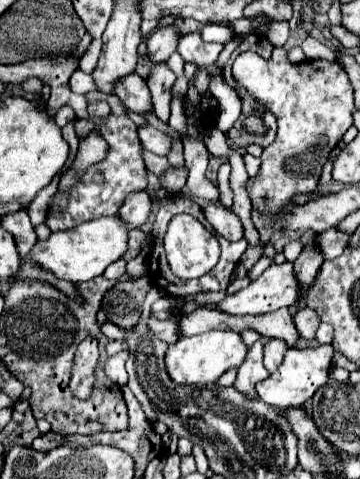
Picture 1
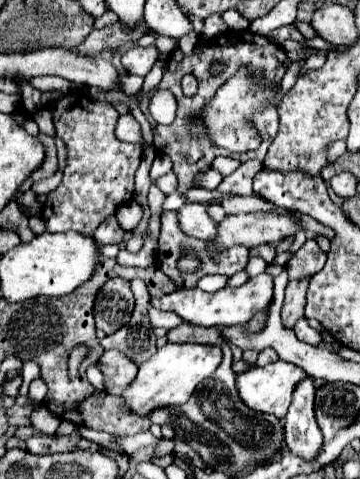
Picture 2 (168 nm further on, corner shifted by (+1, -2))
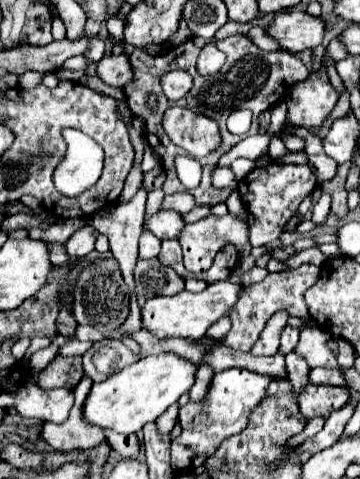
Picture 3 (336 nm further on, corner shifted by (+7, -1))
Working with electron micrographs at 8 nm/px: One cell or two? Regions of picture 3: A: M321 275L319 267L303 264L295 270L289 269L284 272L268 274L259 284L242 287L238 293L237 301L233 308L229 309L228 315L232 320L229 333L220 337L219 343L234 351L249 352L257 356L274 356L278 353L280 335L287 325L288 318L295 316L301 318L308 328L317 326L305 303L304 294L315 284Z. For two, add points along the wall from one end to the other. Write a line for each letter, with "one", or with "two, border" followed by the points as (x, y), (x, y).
A: two, border (289, 317), (284, 310), (277, 311), (266, 322), (250, 348), (251, 350)

